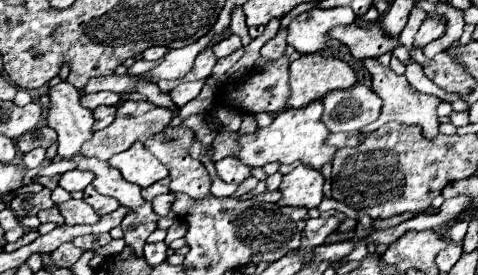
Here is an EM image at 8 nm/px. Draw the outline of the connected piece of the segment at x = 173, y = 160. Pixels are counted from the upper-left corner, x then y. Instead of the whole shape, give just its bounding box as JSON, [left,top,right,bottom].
[144,125,212,199]

